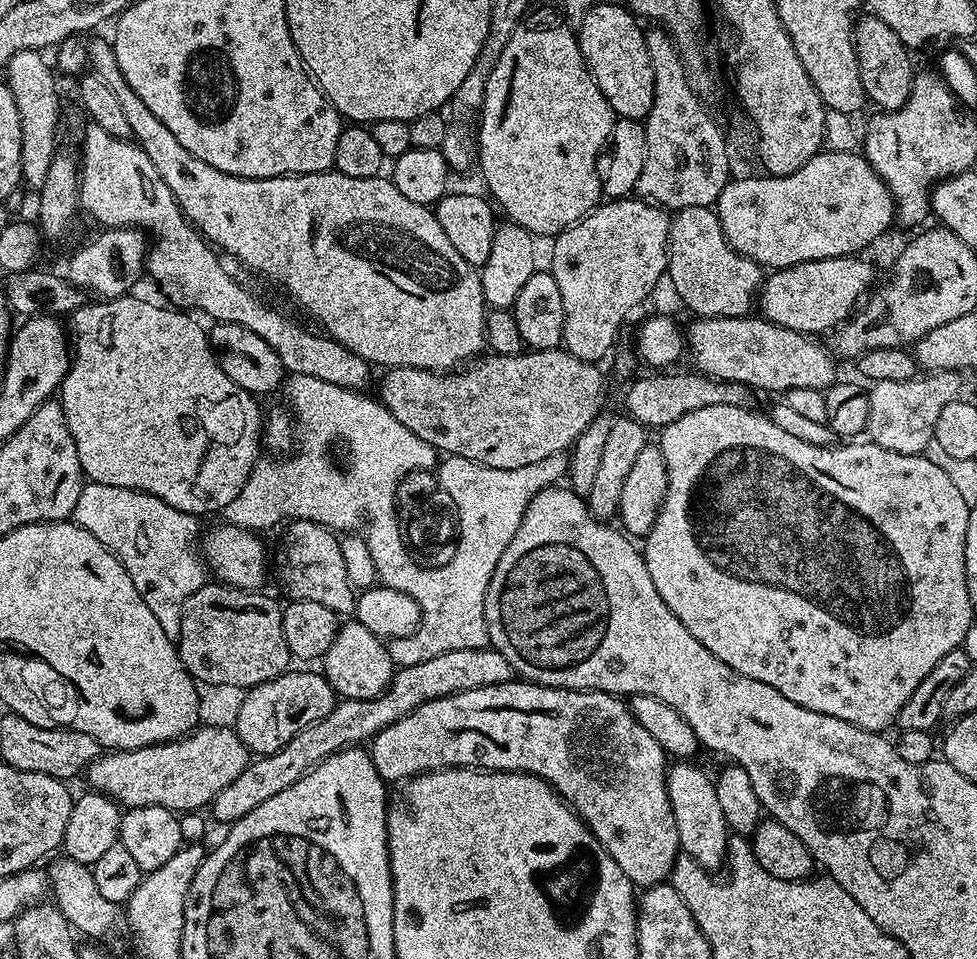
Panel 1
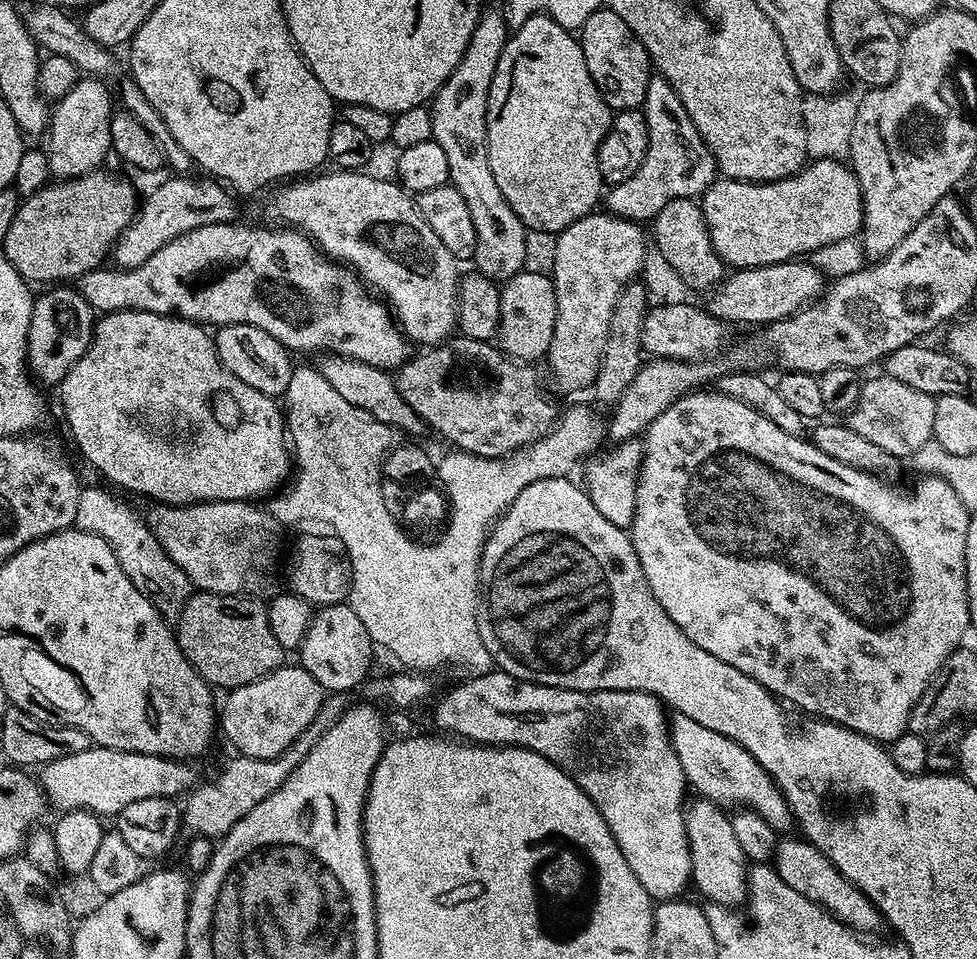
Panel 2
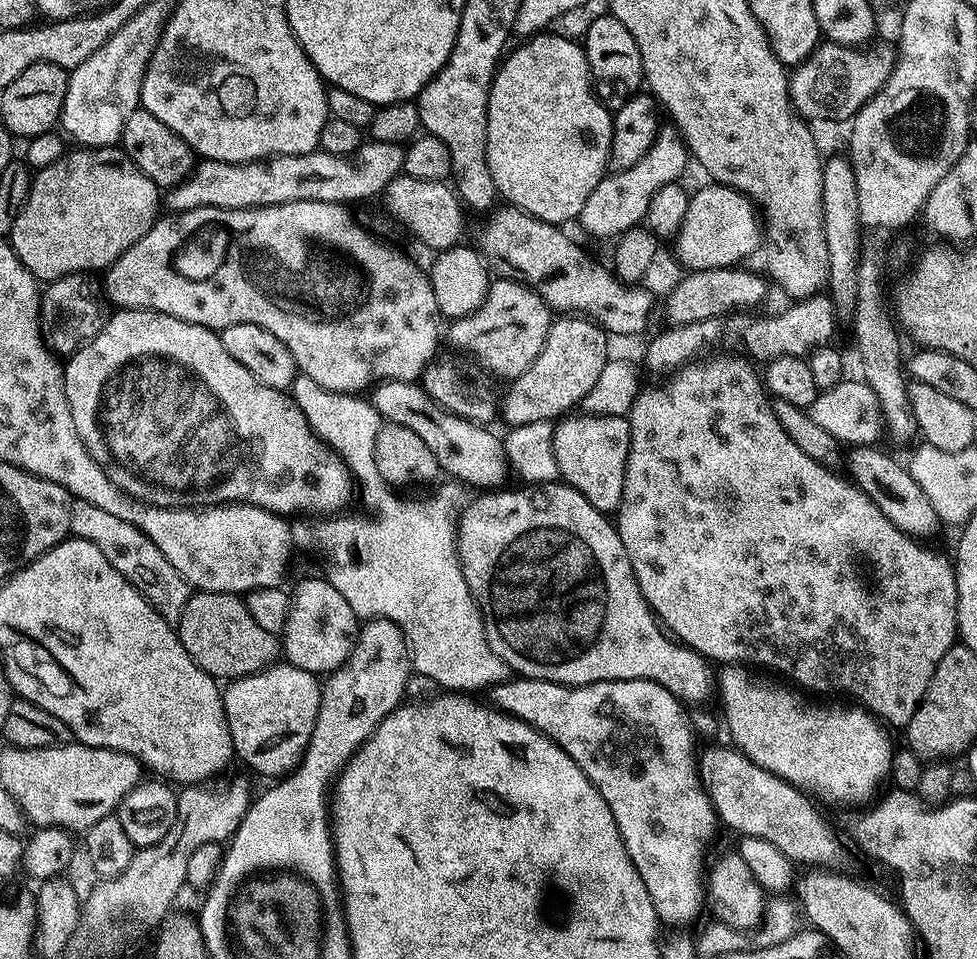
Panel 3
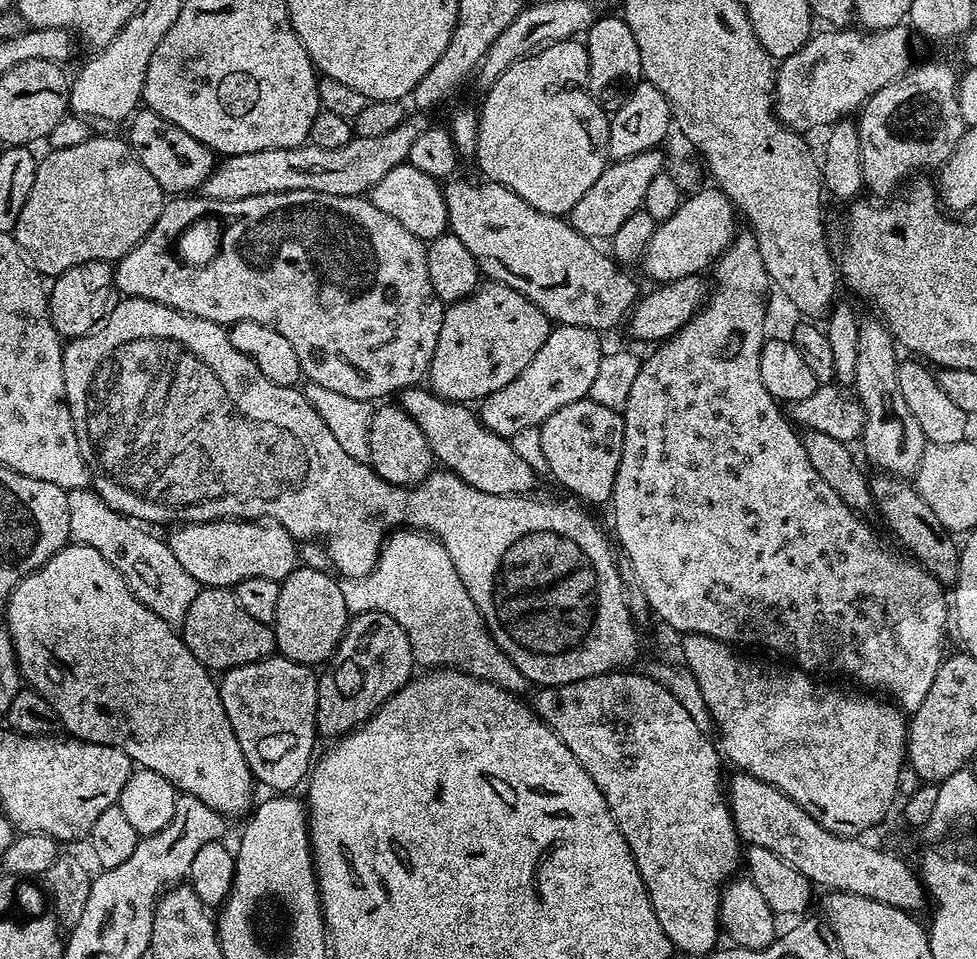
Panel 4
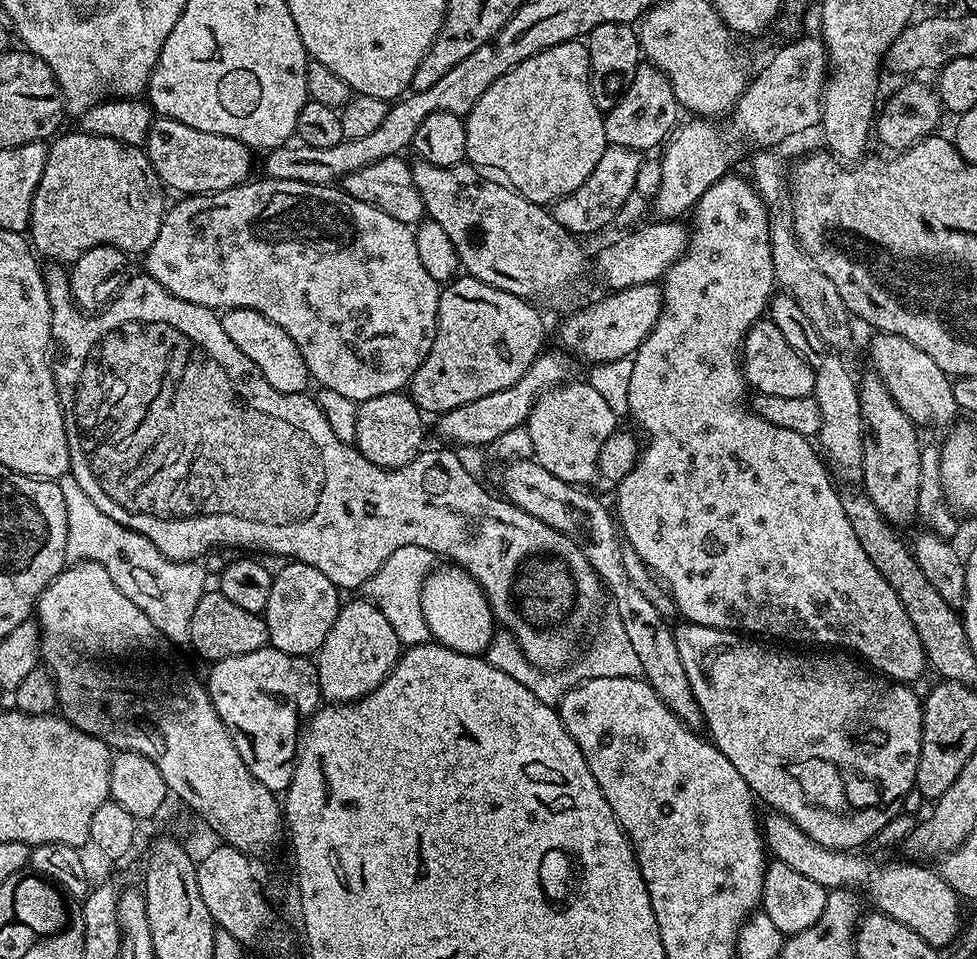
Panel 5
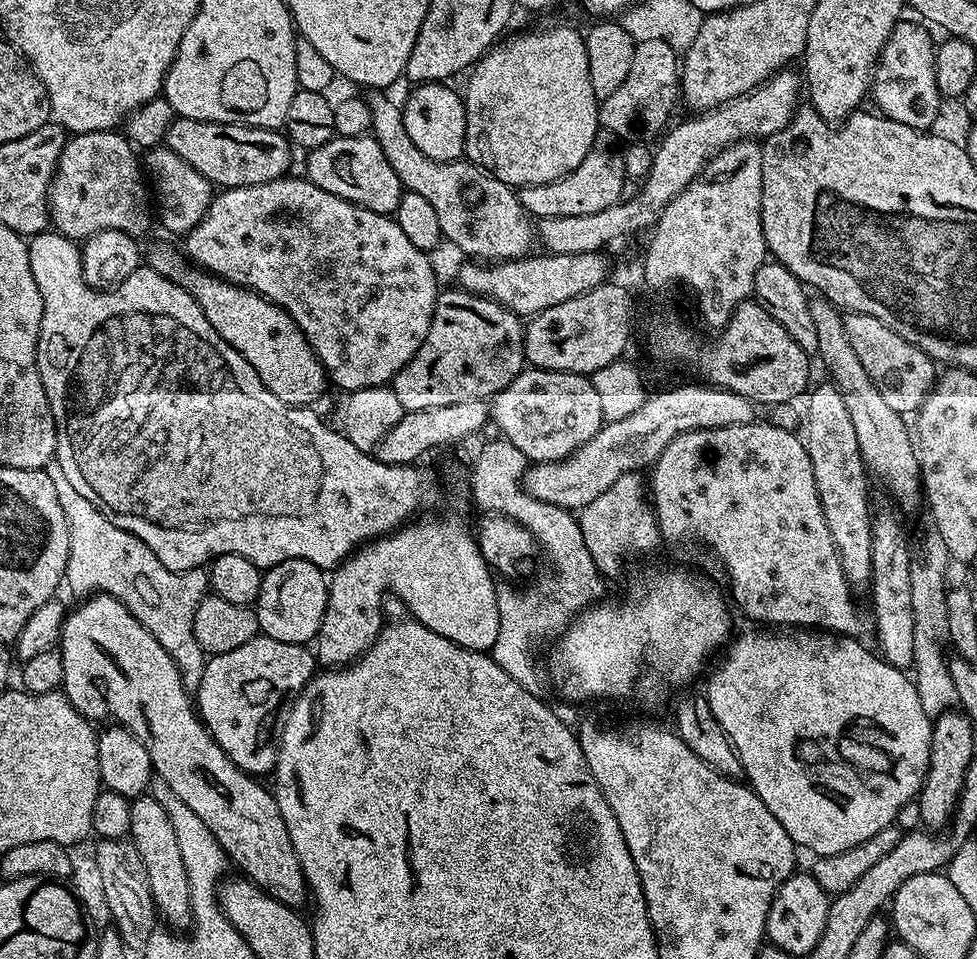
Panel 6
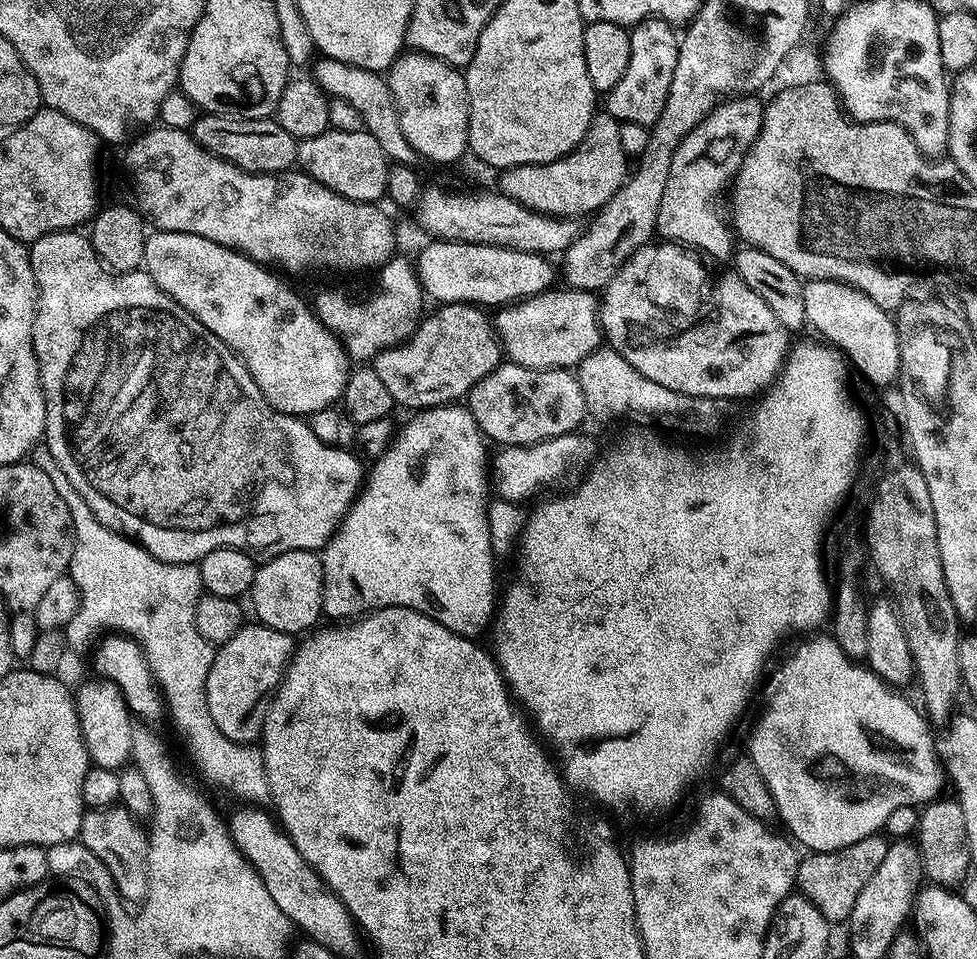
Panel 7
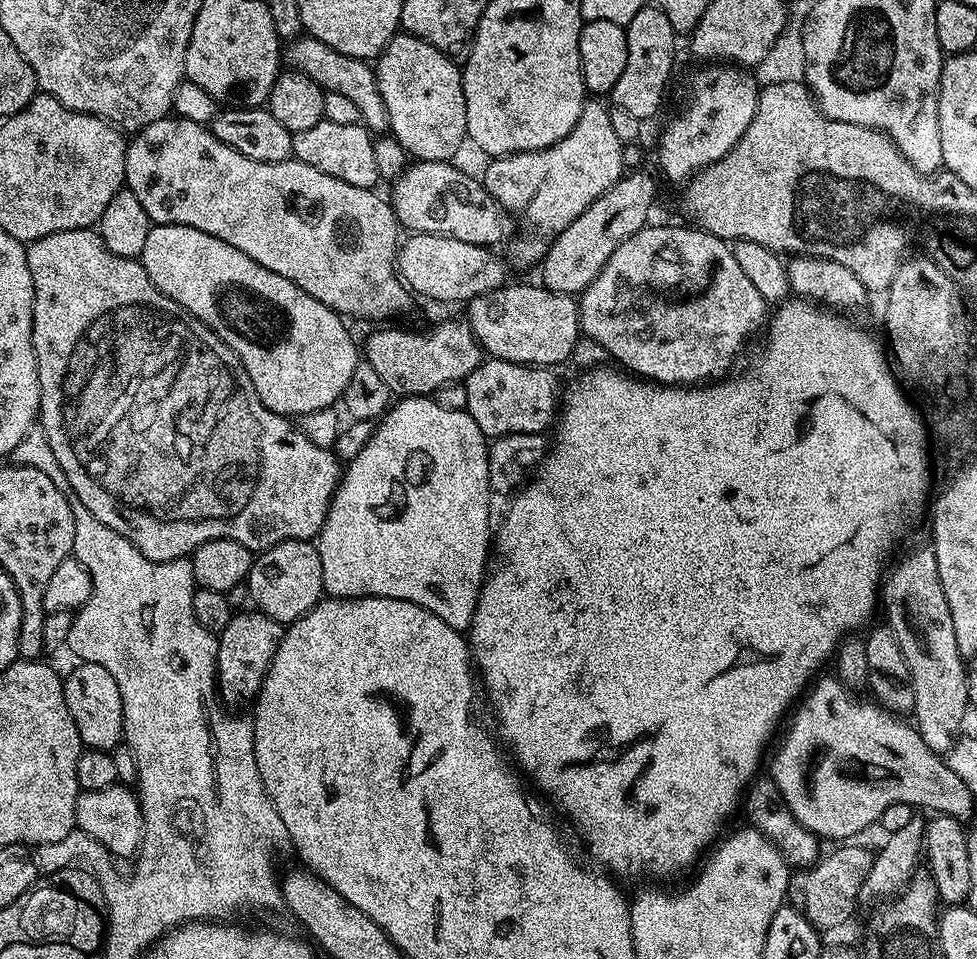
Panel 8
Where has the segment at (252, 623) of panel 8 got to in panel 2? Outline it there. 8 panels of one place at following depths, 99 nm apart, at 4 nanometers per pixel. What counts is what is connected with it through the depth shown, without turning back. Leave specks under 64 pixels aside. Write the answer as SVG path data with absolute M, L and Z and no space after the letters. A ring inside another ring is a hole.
M299 666L288 667L275 668L270 674L258 678L246 686L231 689L225 695L228 697L225 698L224 704L222 700L222 707L218 712L218 728L222 736L224 732L225 738L236 747L235 751L239 755L250 758L274 758L278 754L282 754L288 749L290 742L294 742L294 738L298 738L298 734L302 734L302 730L306 730L306 726L310 726L314 714L318 714L320 704L326 695L324 689L306 669Z

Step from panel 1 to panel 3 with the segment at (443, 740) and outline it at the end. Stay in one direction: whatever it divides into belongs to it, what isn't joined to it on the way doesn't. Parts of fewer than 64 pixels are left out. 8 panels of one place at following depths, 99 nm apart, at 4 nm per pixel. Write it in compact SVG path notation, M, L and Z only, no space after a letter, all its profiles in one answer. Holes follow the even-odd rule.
M509 678L502 684L491 685L491 703L502 713L516 717L526 724L538 729L543 736L549 736L557 746L566 750L574 762L590 778L590 782L606 798L606 806L610 806L610 814L614 814L614 822L618 822L618 830L622 834L622 842L626 842L626 850L638 866L638 874L642 874L642 882L646 882L646 890L650 890L650 902L654 902L656 917L661 922L672 923L672 926L684 926L687 920L692 920L700 911L706 908L706 860L704 864L704 850L712 831L718 828L718 817L712 808L712 803L707 794L704 793L704 784L700 781L700 769L698 767L698 756L696 748L697 737L694 735L694 724L684 713L685 705L677 696L670 694L666 686L662 686L653 680L607 680L606 682L594 682L593 684L555 684L545 680L530 680L527 678Z

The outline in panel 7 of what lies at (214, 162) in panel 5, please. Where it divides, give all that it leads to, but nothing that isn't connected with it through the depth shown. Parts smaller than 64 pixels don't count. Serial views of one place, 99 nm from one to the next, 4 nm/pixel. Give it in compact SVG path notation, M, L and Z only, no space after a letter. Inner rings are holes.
M211 114L197 115L190 129L190 135L196 141L199 148L204 148L211 156L224 160L227 164L233 164L244 172L253 174L284 174L296 164L297 141L274 118L262 120L237 120L227 116L214 116Z

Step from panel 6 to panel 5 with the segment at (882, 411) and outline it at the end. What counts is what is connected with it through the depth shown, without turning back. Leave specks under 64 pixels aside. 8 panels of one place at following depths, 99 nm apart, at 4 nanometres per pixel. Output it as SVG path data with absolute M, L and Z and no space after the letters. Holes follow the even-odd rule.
M760 150L755 153L752 160L752 173L750 179L753 188L768 205L768 225L770 226L770 242L772 243L772 257L774 258L774 274L777 285L783 291L789 292L798 302L798 306L806 313L807 320L814 325L814 330L818 330L818 335L822 337L822 342L829 349L844 350L852 344L852 324L853 317L848 308L838 295L838 289L834 287L834 282L814 266L814 262L802 250L800 239L794 234L792 229L792 218L787 211L776 208L780 203L787 201L790 196L790 188L786 183L786 164L775 156L775 151Z

